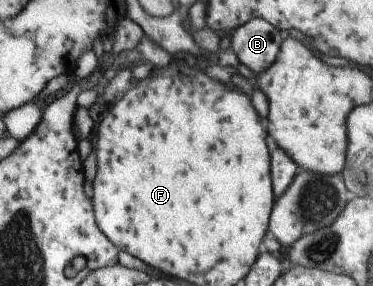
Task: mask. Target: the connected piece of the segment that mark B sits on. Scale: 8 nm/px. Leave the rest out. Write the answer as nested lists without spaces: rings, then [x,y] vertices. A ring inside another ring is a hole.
[[[262,18],[250,20],[231,35],[232,50],[239,62],[256,75],[267,71],[276,62],[284,42],[280,29]]]

